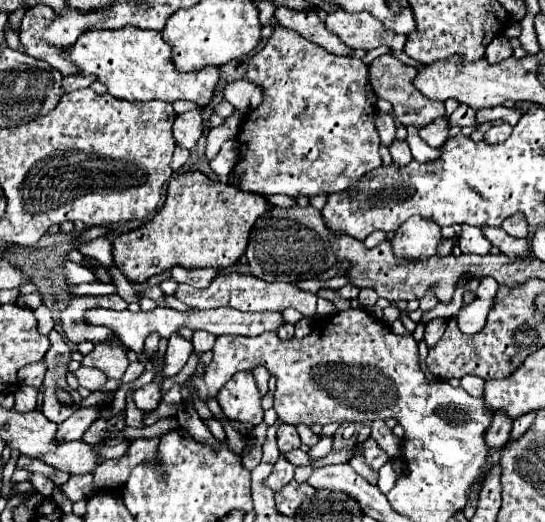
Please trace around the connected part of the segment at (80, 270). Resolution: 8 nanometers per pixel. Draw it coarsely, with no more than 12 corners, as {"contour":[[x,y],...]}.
{"contour":[[64,262],[70,284],[98,282],[94,272],[74,262]]}

